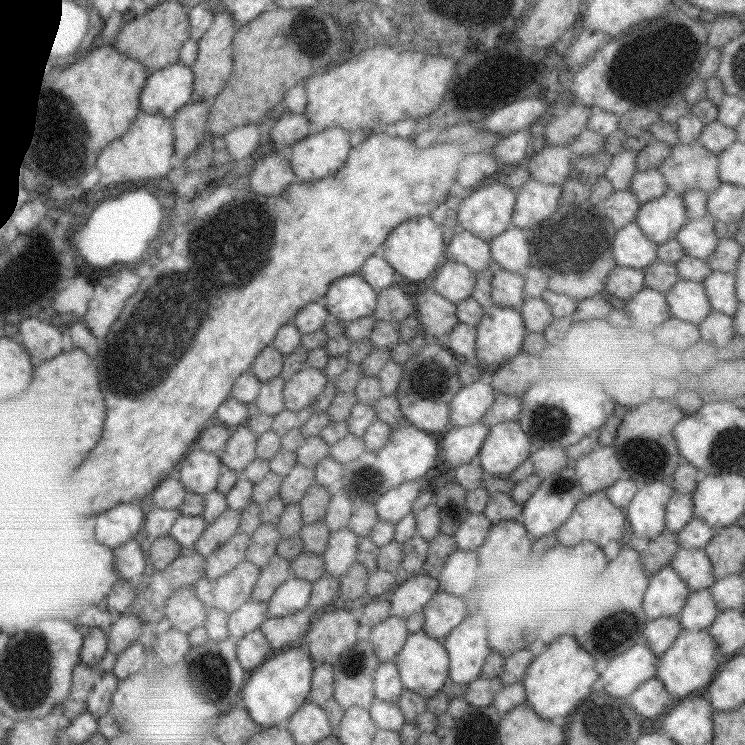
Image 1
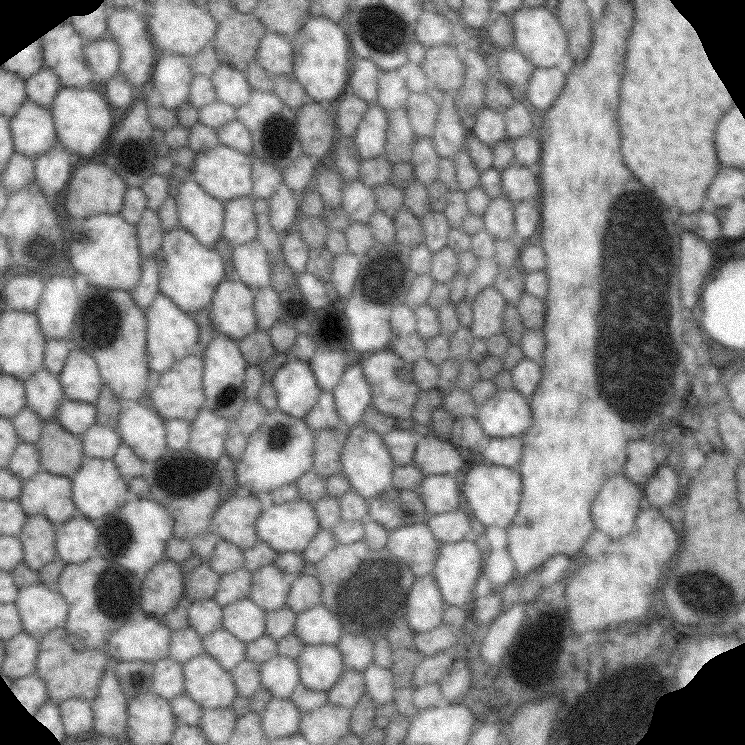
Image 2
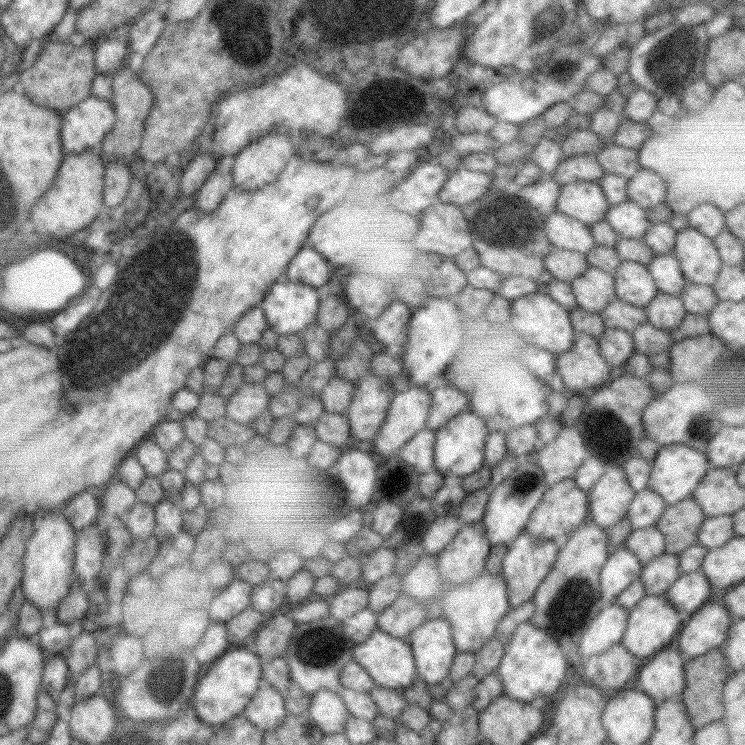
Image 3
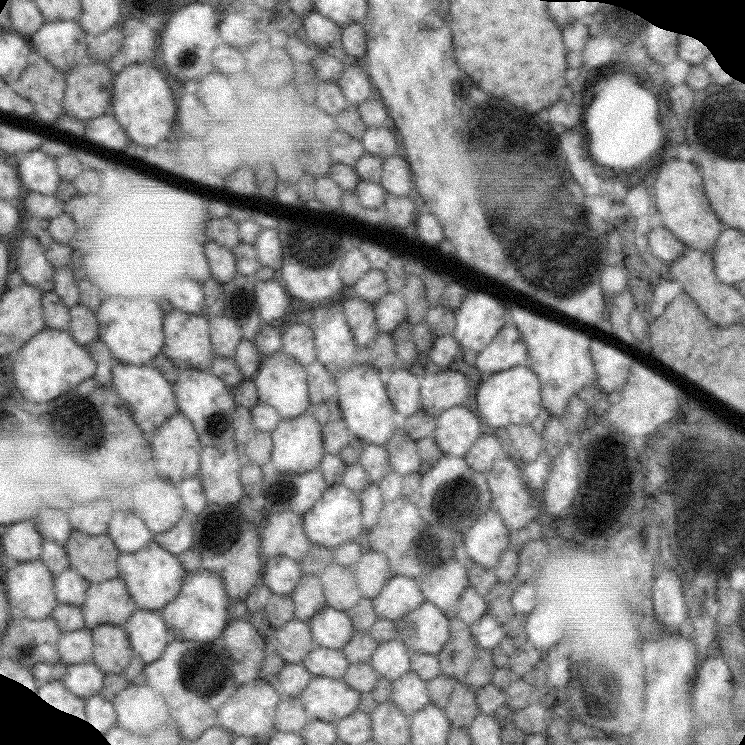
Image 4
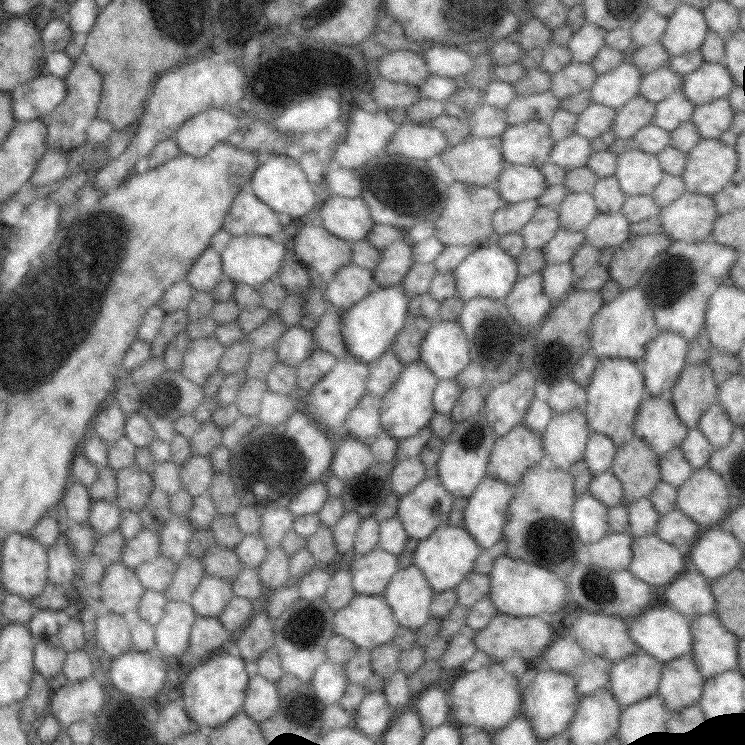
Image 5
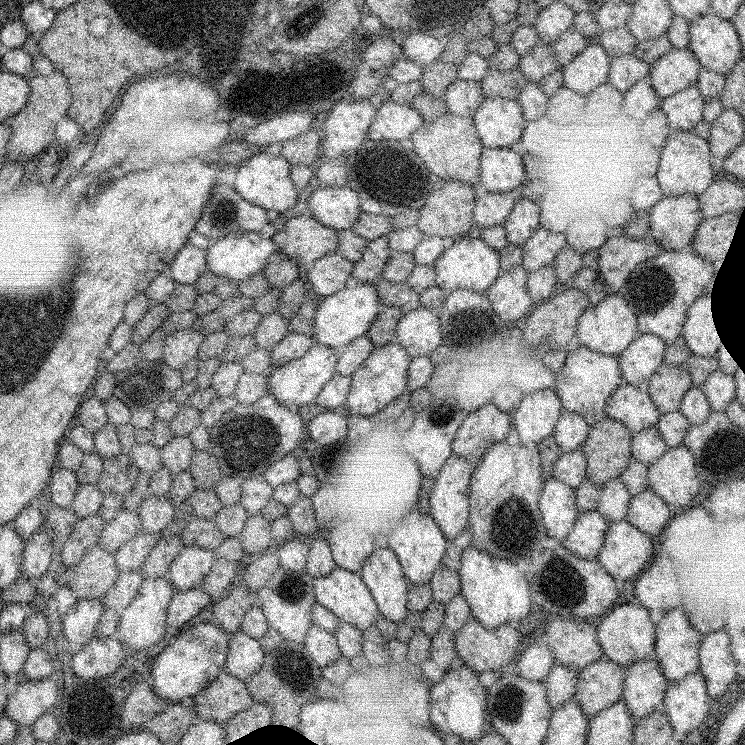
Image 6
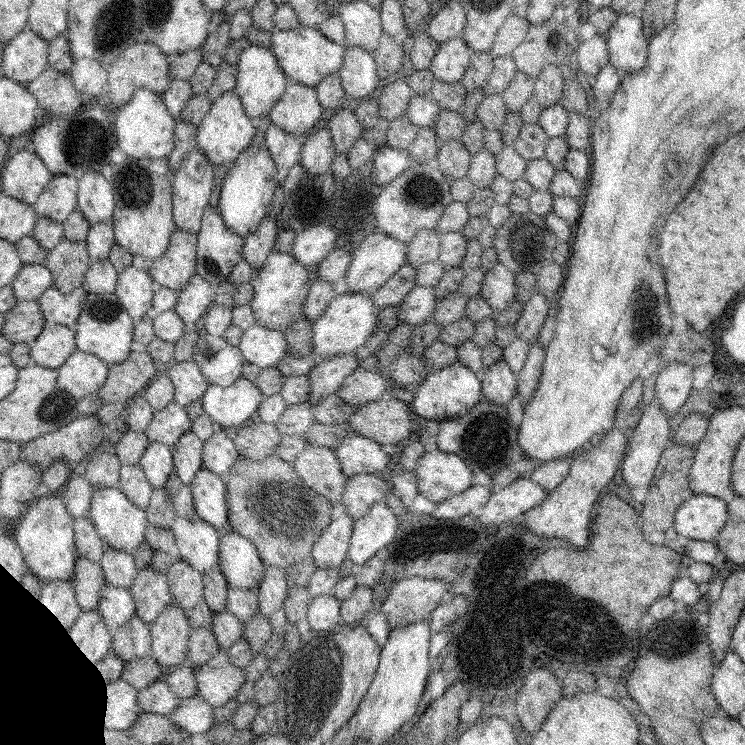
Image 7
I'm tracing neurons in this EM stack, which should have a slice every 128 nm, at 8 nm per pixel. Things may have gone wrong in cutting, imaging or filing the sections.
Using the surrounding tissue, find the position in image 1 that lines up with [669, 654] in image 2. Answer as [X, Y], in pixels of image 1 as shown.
[374, 9]

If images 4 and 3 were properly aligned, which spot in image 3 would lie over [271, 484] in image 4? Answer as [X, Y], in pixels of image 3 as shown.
[545, 402]

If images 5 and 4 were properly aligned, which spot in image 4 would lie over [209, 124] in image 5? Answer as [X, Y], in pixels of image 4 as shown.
[609, 367]

